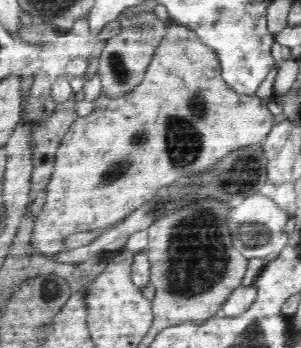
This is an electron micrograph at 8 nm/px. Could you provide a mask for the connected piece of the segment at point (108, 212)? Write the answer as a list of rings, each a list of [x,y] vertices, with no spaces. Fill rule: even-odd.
[[[172,22],[167,26],[167,34],[153,54],[143,82],[121,98],[109,98],[103,93],[93,102],[94,111],[86,117],[77,117],[61,140],[55,168],[46,188],[45,206],[35,219],[30,240],[32,248],[42,256],[51,259],[67,250],[63,240],[71,234],[113,227],[115,222],[141,208],[161,188],[171,186],[177,178],[205,174],[230,152],[265,140],[275,124],[267,109],[271,98],[237,94],[221,78],[217,53],[205,46],[195,36],[194,30],[187,26],[173,26]]]

